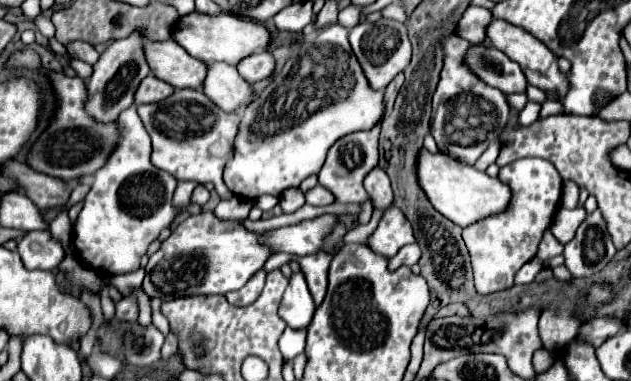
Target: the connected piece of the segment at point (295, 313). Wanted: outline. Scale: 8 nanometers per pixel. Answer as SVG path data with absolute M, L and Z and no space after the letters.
M297 272L289 280L289 288L285 290L283 302L279 306L279 316L291 328L307 328L309 320L313 318L313 312L315 312L315 304L305 284L305 276Z

